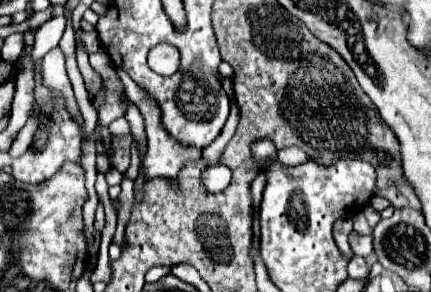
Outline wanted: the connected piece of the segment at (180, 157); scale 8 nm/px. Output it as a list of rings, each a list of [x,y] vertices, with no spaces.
[[[116,69],[116,73],[118,73],[118,79],[120,79],[122,85],[124,85],[126,97],[140,107],[140,111],[142,111],[142,115],[144,115],[144,121],[146,121],[146,135],[148,135],[148,151],[146,151],[146,155],[144,155],[146,179],[166,177],[166,173],[172,173],[172,177],[176,177],[186,163],[198,161],[198,159],[200,159],[200,149],[182,149],[172,137],[166,137],[166,133],[162,133],[162,125],[158,125],[158,109],[154,109],[154,101],[150,101],[150,97],[128,77],[126,71]]]

